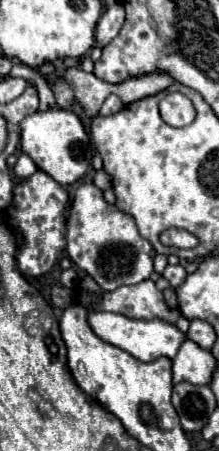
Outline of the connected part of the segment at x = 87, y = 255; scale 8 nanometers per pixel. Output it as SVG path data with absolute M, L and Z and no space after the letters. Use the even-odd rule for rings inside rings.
M85 182L77 188L69 210L67 254L85 274L93 276L103 290L111 292L123 284L147 280L153 272L155 250L149 240L139 234L133 216L107 204L103 192L93 182Z

